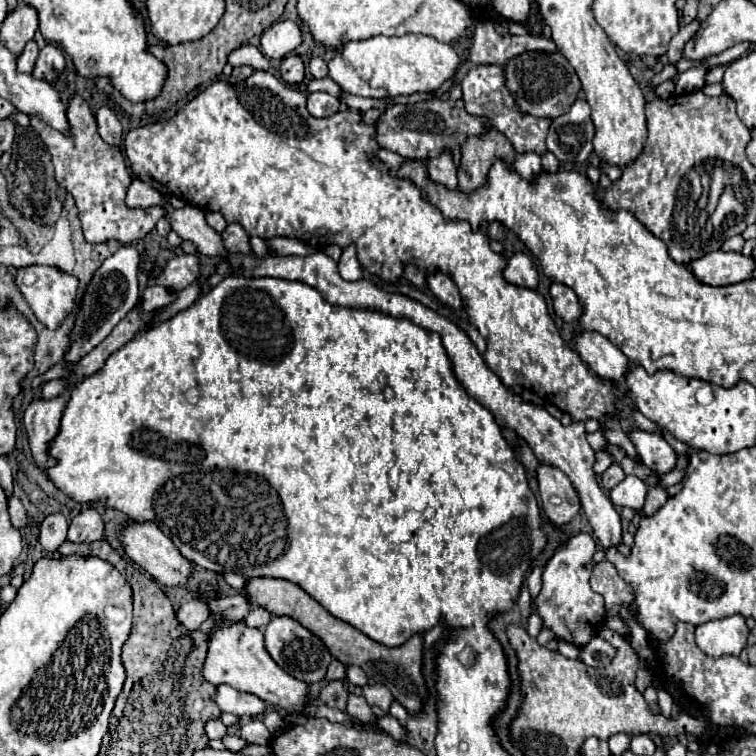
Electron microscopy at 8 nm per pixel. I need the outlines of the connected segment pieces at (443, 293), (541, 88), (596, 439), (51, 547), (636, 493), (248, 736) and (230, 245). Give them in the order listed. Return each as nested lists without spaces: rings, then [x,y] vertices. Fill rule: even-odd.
[[[435,269],[435,271],[427,273],[425,277],[427,277],[427,285],[429,285],[429,289],[433,291],[433,295],[435,295],[441,303],[449,305],[449,307],[455,309],[455,311],[459,311],[459,309],[463,307],[463,303],[461,303],[461,295],[459,295],[455,283],[449,279],[449,275],[445,275],[445,273],[441,273],[441,271]]]
[[[521,53],[505,63],[505,85],[515,97],[515,103],[523,115],[537,115],[543,119],[555,119],[563,115],[581,89],[579,77],[561,53]]]
[[[601,431],[589,433],[589,435],[587,435],[587,441],[589,441],[589,445],[591,445],[595,451],[605,451],[605,449],[607,449],[607,445],[609,445],[607,437],[605,437]]]
[[[61,513],[47,515],[41,523],[39,543],[47,553],[55,553],[67,541],[67,521]]]
[[[627,475],[617,487],[611,489],[609,497],[617,507],[641,509],[645,499],[645,483],[635,475]]]
[[[251,719],[249,723],[239,725],[239,737],[243,737],[251,745],[269,745],[271,735],[261,719]]]
[[[231,223],[227,225],[227,229],[221,233],[223,237],[223,243],[225,243],[225,249],[235,253],[235,251],[241,251],[241,253],[249,253],[251,251],[251,245],[249,245],[249,235],[243,231],[243,227],[239,223]]]

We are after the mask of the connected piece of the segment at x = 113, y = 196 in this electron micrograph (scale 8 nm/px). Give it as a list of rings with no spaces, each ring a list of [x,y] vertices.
[[[75,95],[67,101],[65,115],[69,119],[69,133],[57,131],[49,127],[45,121],[29,115],[33,131],[41,135],[47,151],[51,153],[55,179],[59,187],[65,187],[67,193],[75,199],[77,217],[83,227],[83,237],[87,243],[107,243],[111,239],[119,241],[121,245],[129,245],[133,241],[143,239],[149,231],[155,229],[157,219],[166,215],[163,207],[145,207],[145,209],[131,209],[125,205],[125,193],[131,185],[131,173],[127,171],[125,157],[119,147],[109,147],[97,133],[95,117],[83,97]]]

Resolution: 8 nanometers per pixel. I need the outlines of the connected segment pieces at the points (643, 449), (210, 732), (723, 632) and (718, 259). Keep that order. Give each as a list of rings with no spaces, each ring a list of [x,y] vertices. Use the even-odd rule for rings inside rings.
[[[633,431],[631,441],[637,447],[643,463],[657,475],[667,475],[677,465],[677,453],[661,435],[647,431]]]
[[[219,719],[205,723],[205,733],[207,733],[209,739],[221,739],[221,737],[225,735],[225,729],[227,729],[227,727],[225,727]]]
[[[731,615],[725,619],[703,623],[695,629],[697,647],[709,657],[739,657],[747,643],[749,629],[743,615]]]
[[[713,251],[709,255],[703,255],[701,259],[695,259],[693,263],[687,263],[687,269],[697,277],[697,281],[711,285],[711,287],[723,287],[733,285],[751,279],[755,261],[751,257],[745,257],[741,253],[725,253],[725,251]]]

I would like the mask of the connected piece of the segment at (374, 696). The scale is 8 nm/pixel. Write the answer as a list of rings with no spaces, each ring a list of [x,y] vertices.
[[[365,685],[363,697],[367,699],[369,705],[377,705],[383,711],[389,711],[389,707],[393,703],[393,695],[389,693],[389,689],[385,685]]]

